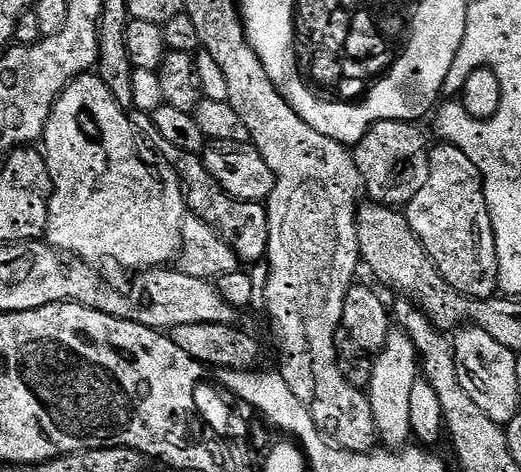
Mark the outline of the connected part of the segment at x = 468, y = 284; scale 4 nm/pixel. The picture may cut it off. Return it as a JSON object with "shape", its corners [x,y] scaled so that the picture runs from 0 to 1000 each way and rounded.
{"shape":[[[841,303],[825,316],[825,360],[821,388],[798,405],[795,419],[775,443],[791,489],[818,525],[818,538],[845,574],[845,583],[879,621],[904,633],[946,629],[958,619],[956,551],[952,549],[952,506],[944,489],[944,464],[933,428],[933,407],[925,403],[925,373],[917,369],[914,345],[883,320],[883,311]]]}

